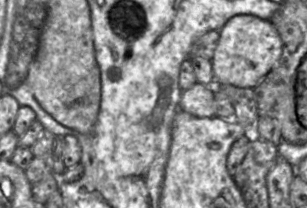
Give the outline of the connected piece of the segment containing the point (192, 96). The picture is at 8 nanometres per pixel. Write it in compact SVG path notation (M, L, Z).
M197 82L189 89L182 91L179 110L198 118L214 117L216 114L214 87Z

